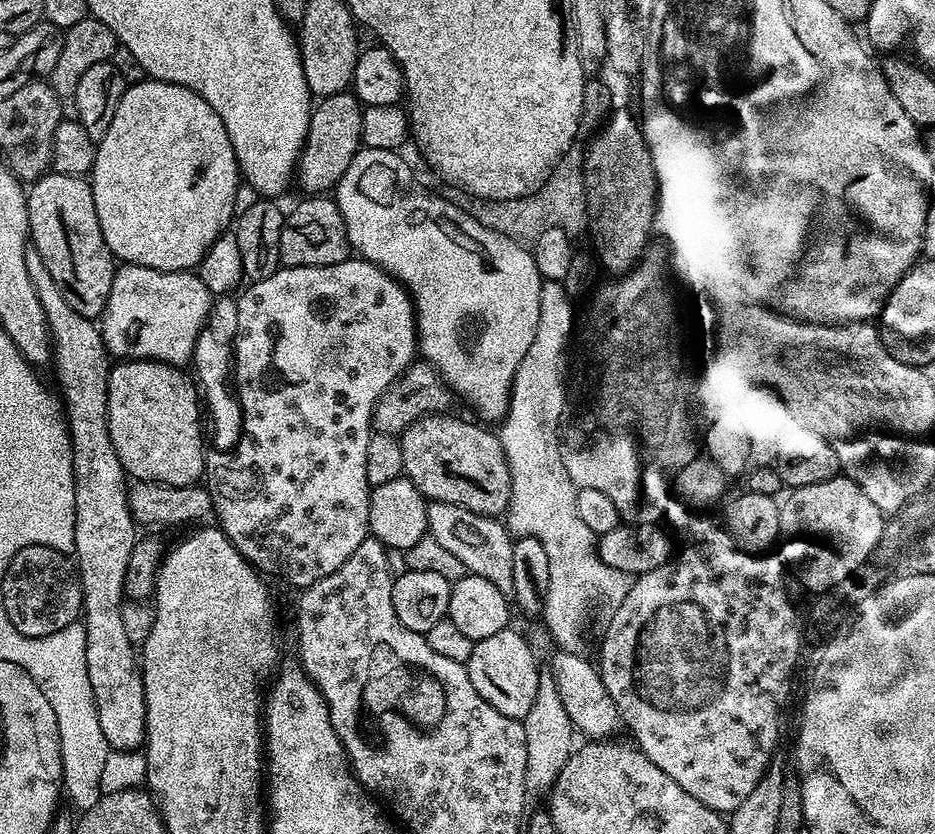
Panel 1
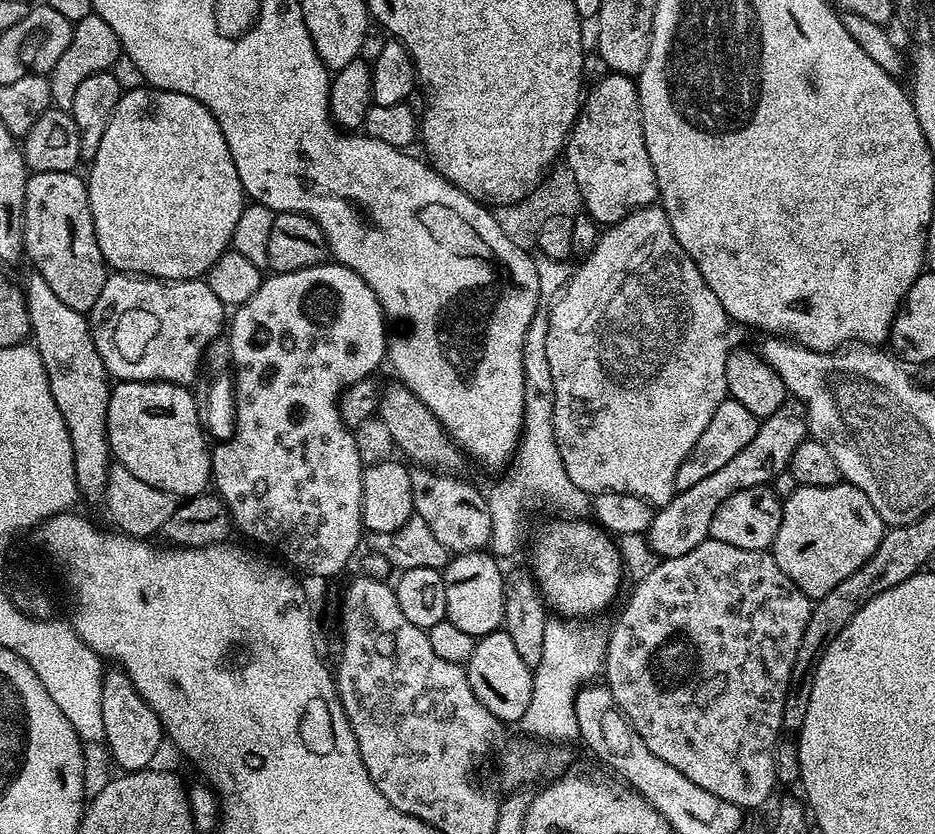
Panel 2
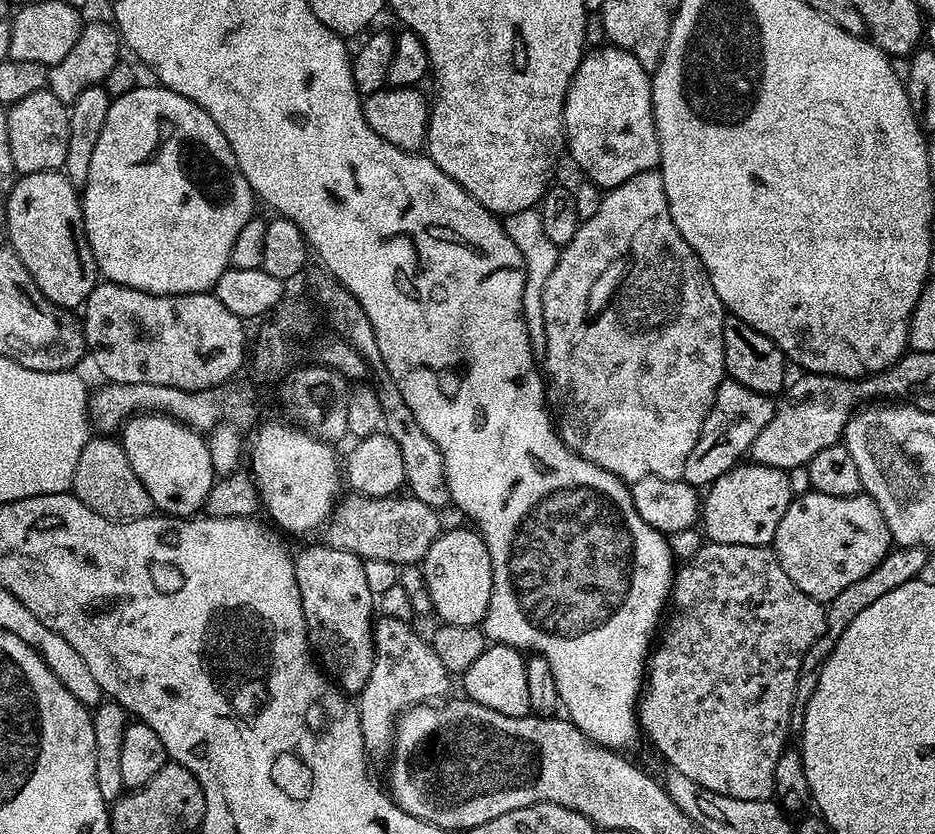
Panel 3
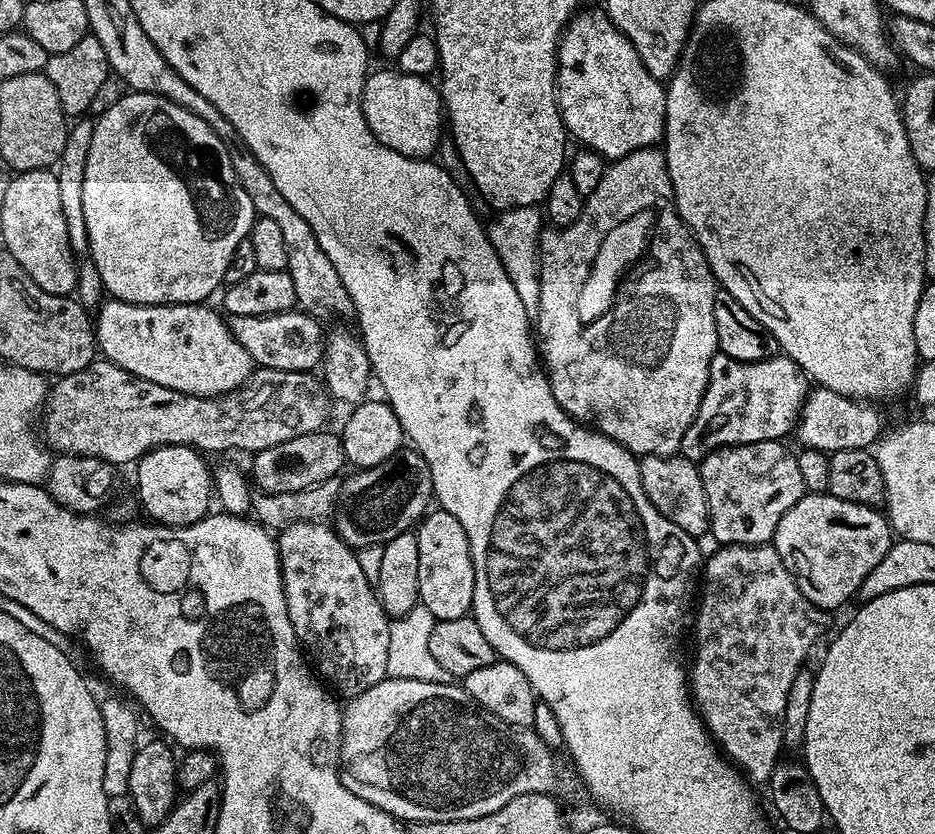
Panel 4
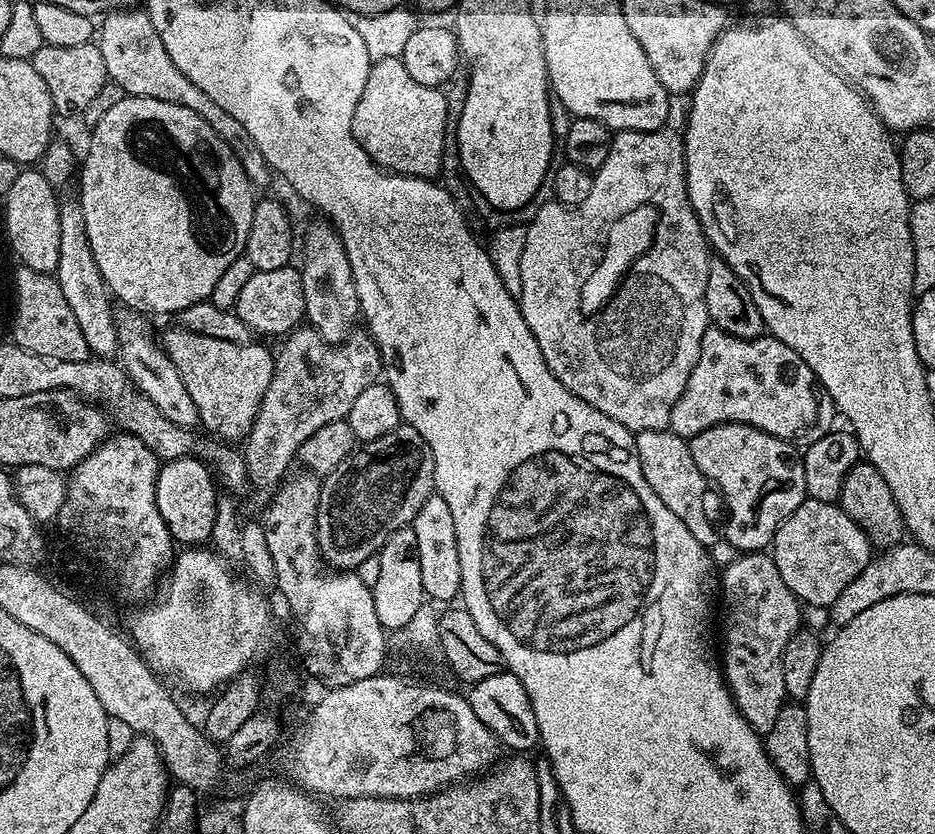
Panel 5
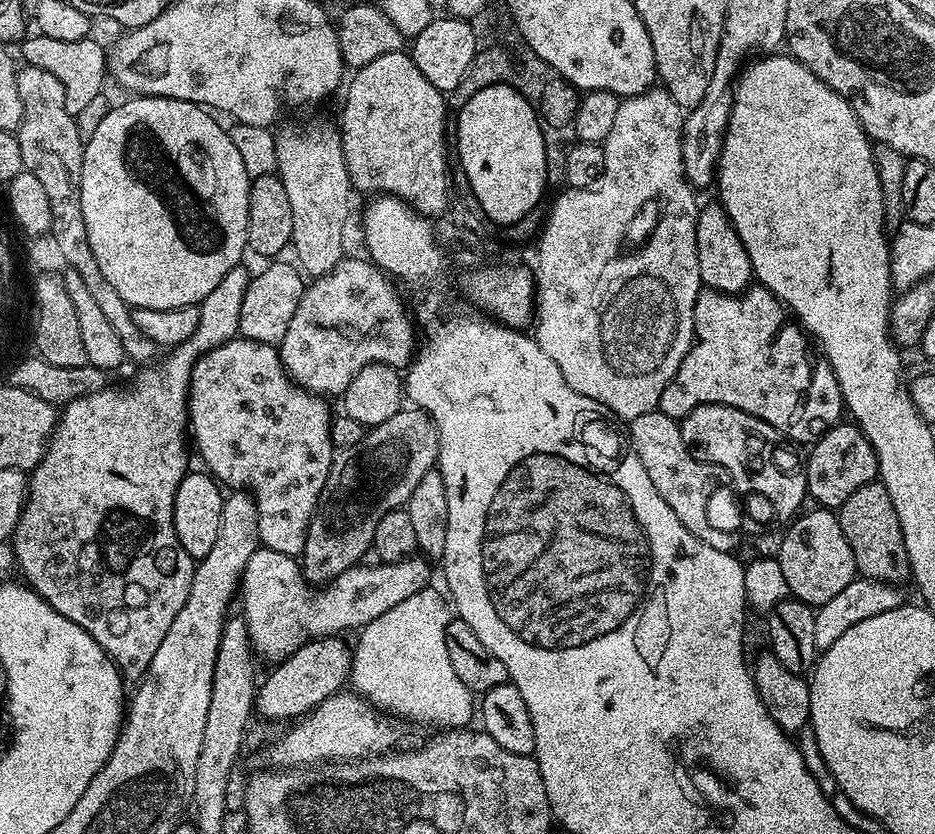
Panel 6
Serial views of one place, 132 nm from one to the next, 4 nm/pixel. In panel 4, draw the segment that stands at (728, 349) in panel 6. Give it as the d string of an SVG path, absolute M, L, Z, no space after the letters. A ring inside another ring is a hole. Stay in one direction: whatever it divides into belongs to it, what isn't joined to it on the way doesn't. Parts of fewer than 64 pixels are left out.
M717 354L710 362L710 378L698 414L694 422L690 422L686 434L682 434L679 455L699 462L715 448L767 440L783 441L784 435L795 429L809 391L807 374L788 356L777 354L762 362L738 362Z

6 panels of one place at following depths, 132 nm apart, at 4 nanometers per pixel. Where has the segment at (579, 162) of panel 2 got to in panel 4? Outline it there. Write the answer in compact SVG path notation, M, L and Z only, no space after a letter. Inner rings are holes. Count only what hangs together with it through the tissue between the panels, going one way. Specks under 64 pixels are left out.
M580 10L569 20L560 37L560 47L556 49L556 99L563 127L573 141L581 140L585 149L608 162L620 160L639 148L659 145L664 139L665 91L665 85L642 66L642 58L638 58L631 42L616 29L607 11Z

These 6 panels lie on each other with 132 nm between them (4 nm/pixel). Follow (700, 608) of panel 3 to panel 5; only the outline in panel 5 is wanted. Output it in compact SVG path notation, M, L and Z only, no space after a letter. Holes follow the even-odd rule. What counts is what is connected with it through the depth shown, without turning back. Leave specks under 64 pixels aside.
M767 551L746 552L735 558L724 568L724 683L742 718L756 732L766 734L786 703L782 654L786 642L801 631L802 602L782 582L782 574Z

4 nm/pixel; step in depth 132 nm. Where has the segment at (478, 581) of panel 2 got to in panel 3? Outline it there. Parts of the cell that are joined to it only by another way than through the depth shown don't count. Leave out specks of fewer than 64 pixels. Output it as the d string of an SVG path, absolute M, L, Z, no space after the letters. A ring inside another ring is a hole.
M471 527L468 528L441 531L422 561L432 612L440 615L439 619L443 623L454 626L483 625L484 615L490 606L490 552L486 550L483 536Z

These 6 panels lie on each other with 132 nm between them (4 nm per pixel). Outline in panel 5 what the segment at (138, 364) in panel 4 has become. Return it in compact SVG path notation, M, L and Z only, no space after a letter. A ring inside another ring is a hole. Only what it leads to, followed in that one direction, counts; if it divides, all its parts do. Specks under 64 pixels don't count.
M183 326L175 327L162 336L162 347L170 362L178 366L182 383L186 385L190 398L194 398L194 406L198 406L200 424L208 427L213 437L224 442L247 437L256 421L266 386L270 386L276 365L273 353L268 353L259 342L222 342L222 338L206 338L206 334L196 334Z

